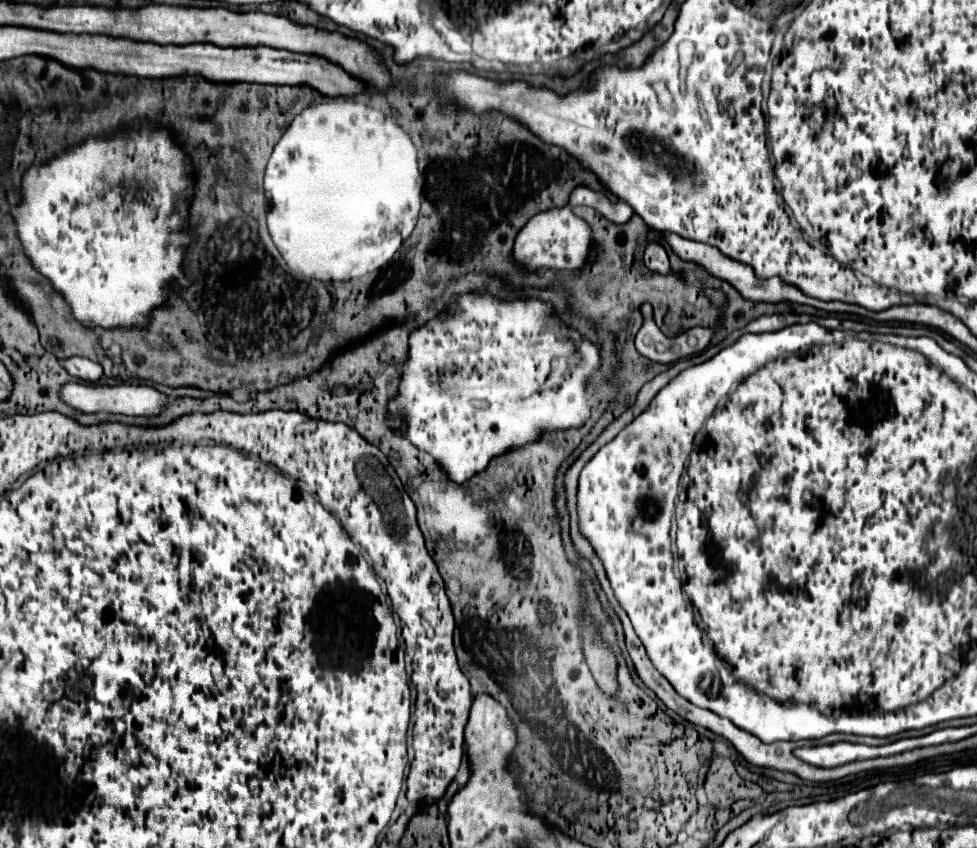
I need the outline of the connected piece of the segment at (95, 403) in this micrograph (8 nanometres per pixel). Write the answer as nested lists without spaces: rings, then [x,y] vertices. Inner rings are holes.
[[[66,384],[62,388],[62,400],[76,410],[82,412],[116,412],[116,414],[130,414],[130,416],[152,416],[162,412],[166,396],[154,390],[152,386],[84,386],[84,384]]]

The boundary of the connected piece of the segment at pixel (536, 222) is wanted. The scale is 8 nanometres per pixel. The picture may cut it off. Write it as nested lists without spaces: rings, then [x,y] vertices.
[[[572,204],[562,208],[548,208],[532,216],[528,224],[518,232],[512,248],[512,258],[528,272],[538,270],[582,270],[586,264],[586,252],[592,242],[590,224],[572,212]]]

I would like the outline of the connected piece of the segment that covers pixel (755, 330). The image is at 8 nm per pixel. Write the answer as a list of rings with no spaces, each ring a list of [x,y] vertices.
[[[760,316],[756,320],[752,320],[744,330],[746,332],[752,332],[752,334],[762,334],[762,332],[776,332],[784,328],[784,320],[782,316]]]

